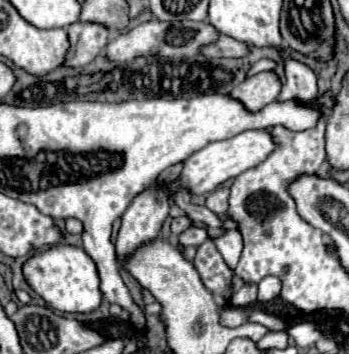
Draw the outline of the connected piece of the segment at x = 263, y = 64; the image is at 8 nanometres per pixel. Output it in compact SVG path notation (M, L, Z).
M260 59L248 70L248 72L246 73L246 78L249 78L262 71L274 69L275 66L276 63L270 59Z

